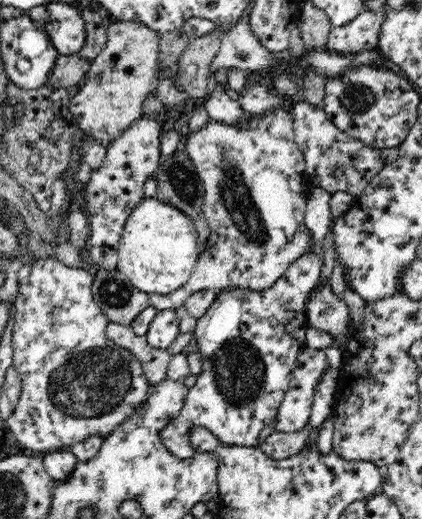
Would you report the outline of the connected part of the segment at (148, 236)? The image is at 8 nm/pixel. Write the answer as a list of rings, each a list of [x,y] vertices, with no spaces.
[[[143,197],[132,211],[118,242],[119,269],[137,289],[169,294],[181,289],[198,263],[197,229],[181,210],[152,197]]]

